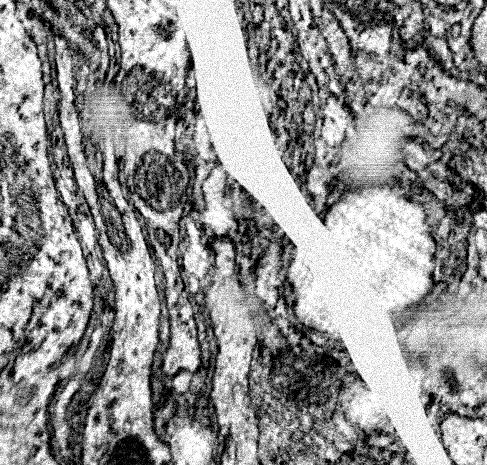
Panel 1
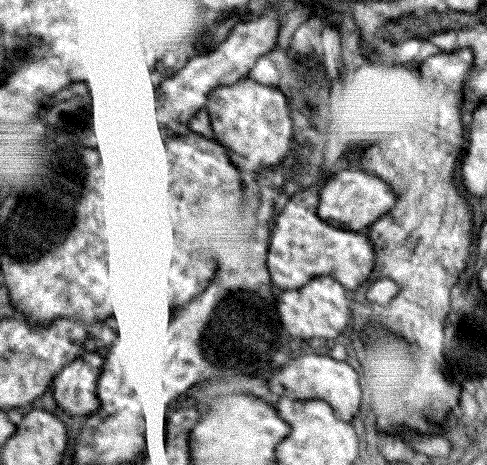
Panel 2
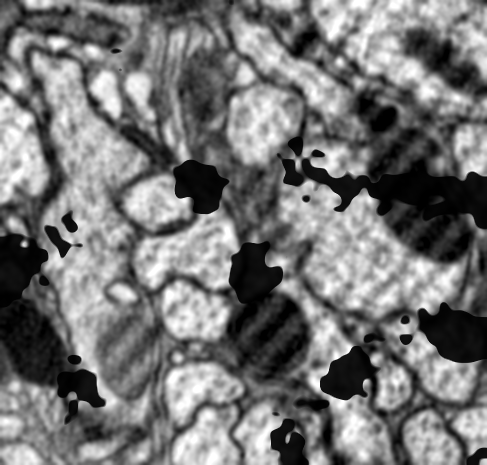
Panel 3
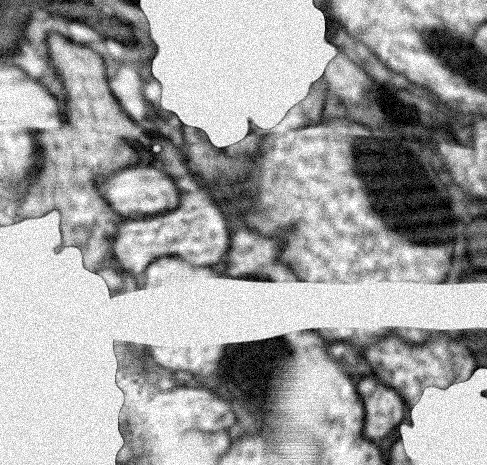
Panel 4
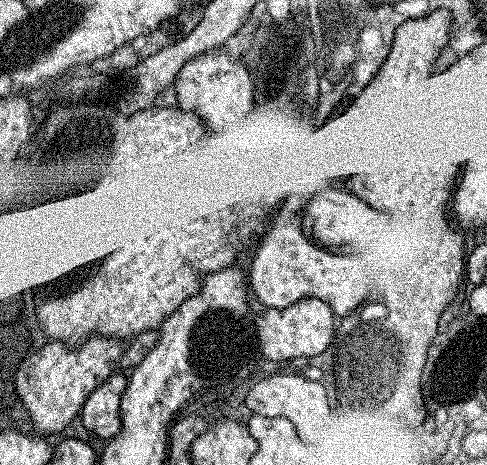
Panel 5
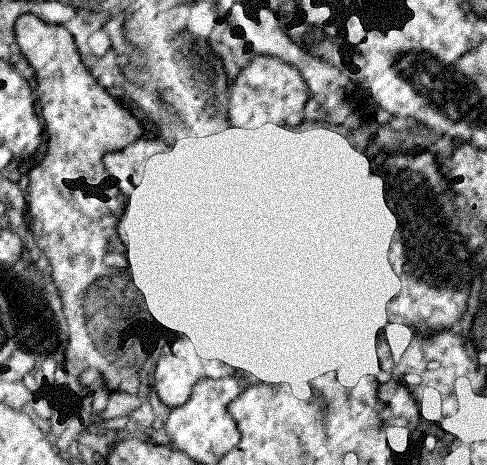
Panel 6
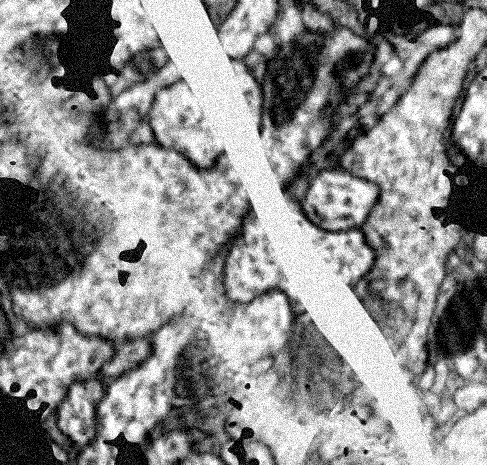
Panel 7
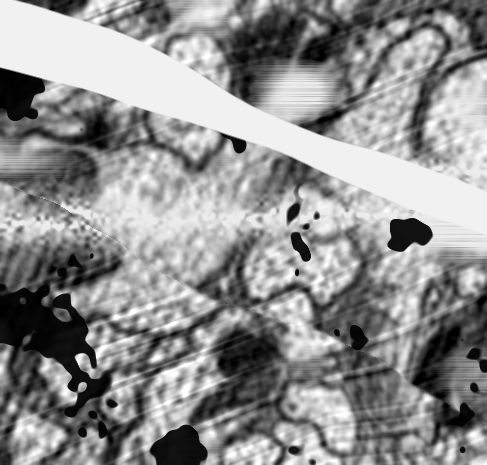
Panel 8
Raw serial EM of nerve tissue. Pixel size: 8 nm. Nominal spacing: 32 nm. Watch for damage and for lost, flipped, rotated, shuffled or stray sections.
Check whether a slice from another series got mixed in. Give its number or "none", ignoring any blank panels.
1

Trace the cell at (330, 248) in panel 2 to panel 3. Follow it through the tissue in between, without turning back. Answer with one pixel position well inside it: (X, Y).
(208, 251)

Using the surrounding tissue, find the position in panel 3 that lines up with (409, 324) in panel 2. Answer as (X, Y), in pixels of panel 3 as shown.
(101, 327)

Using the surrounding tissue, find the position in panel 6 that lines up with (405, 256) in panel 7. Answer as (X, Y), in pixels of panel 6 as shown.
(82, 229)

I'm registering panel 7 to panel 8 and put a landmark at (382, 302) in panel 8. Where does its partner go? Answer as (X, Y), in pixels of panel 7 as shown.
(398, 292)

